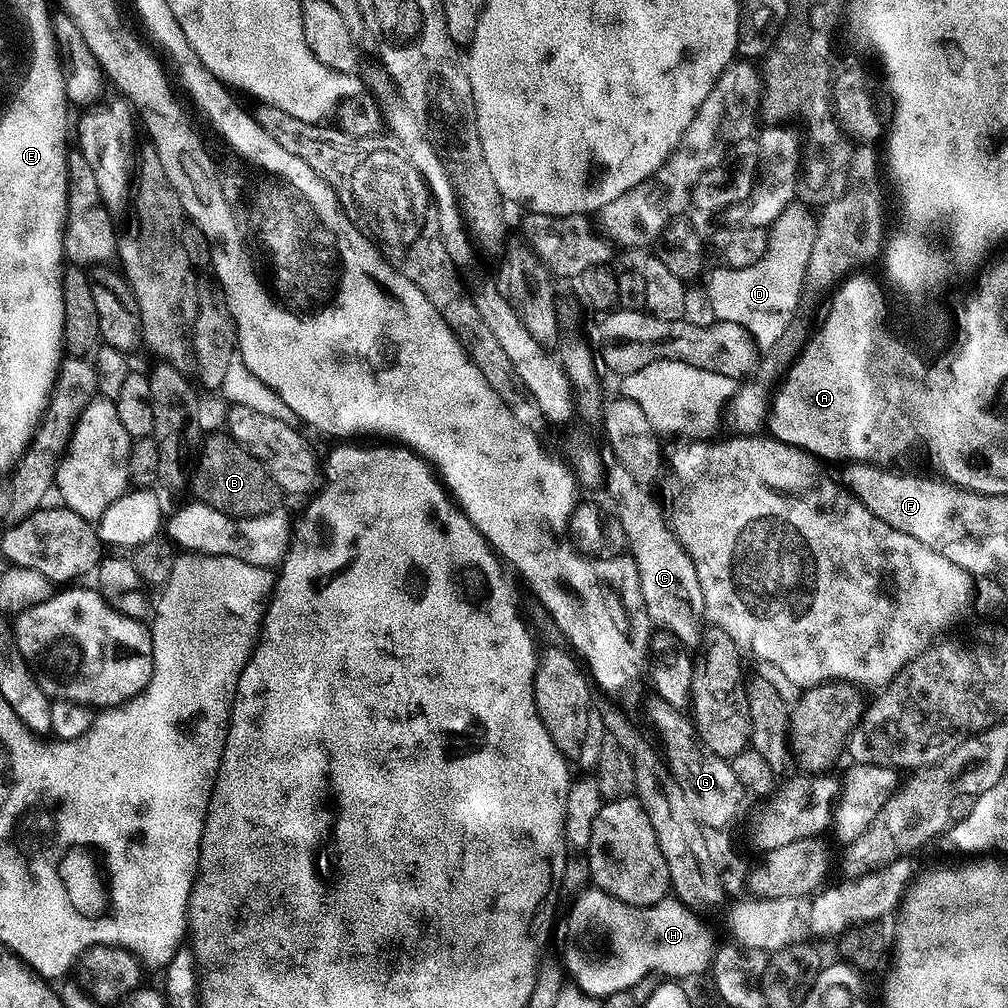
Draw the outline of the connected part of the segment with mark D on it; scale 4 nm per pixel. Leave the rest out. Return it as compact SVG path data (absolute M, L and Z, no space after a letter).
M799 202L779 209L775 220L767 229L768 249L754 266L726 268L716 266L706 282L708 295L717 320L734 322L751 333L783 333L788 318L795 310L804 287L804 274L810 260L810 246L814 246L816 216L811 207Z

